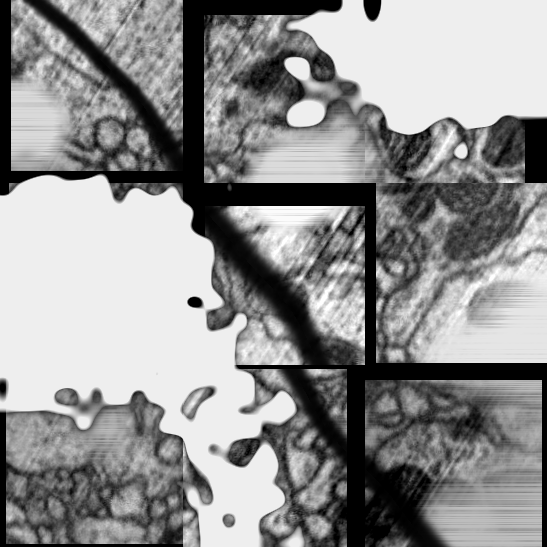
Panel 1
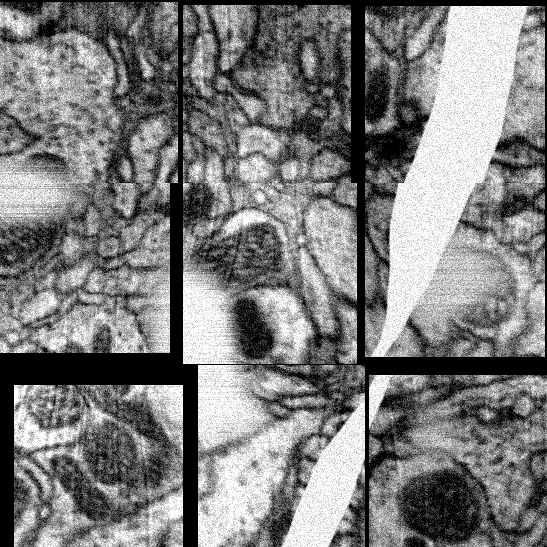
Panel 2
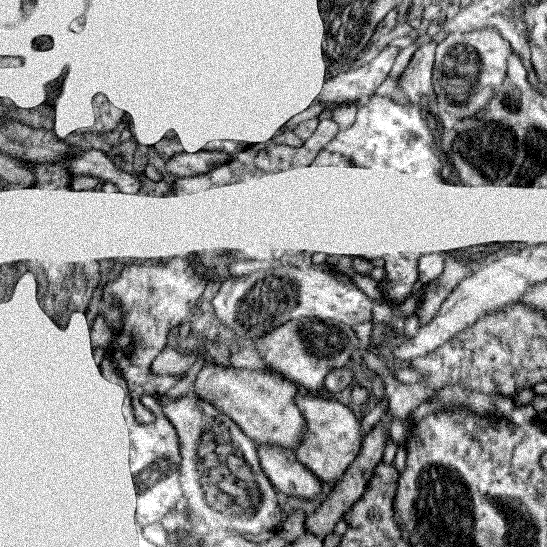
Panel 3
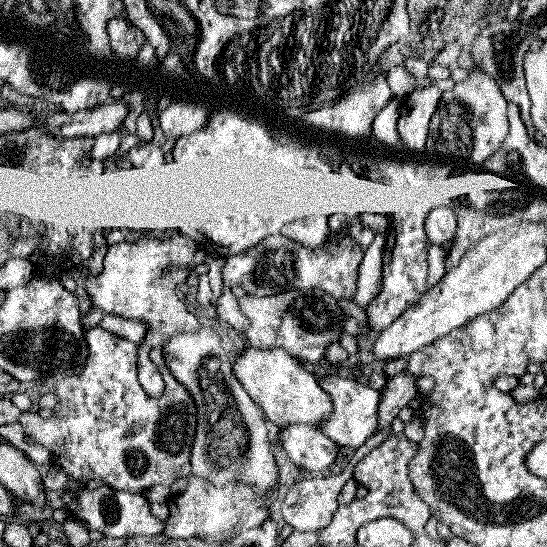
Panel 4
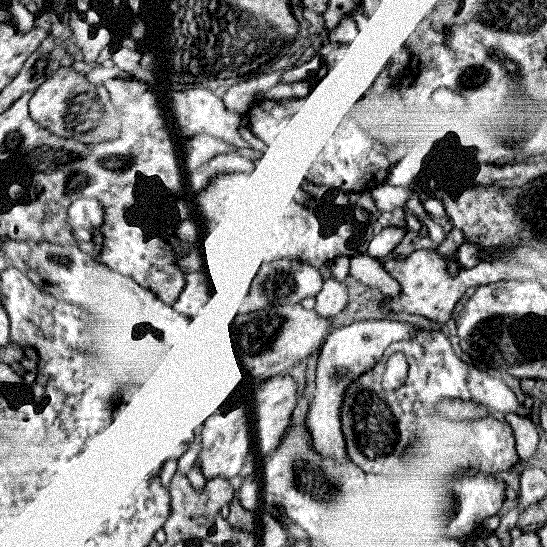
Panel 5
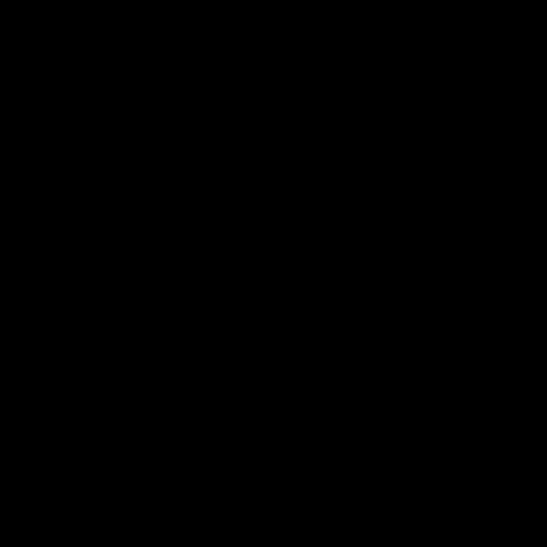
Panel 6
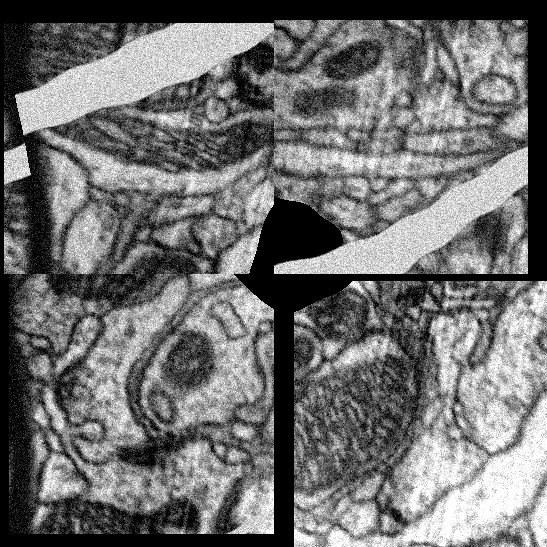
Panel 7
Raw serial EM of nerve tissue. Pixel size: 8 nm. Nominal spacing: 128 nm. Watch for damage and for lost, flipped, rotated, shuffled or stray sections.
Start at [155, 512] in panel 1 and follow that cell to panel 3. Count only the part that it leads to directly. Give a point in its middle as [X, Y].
[156, 533]

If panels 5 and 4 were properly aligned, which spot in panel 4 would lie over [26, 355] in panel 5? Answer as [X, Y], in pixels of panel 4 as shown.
[536, 360]

